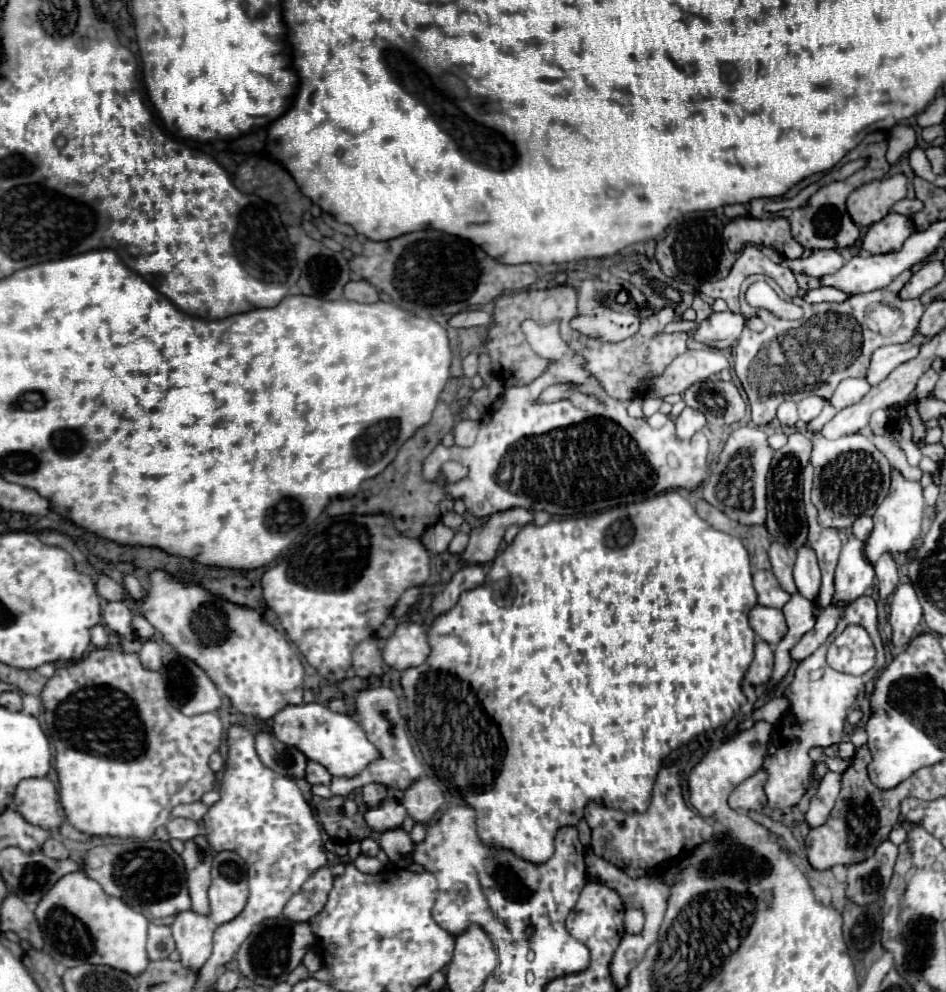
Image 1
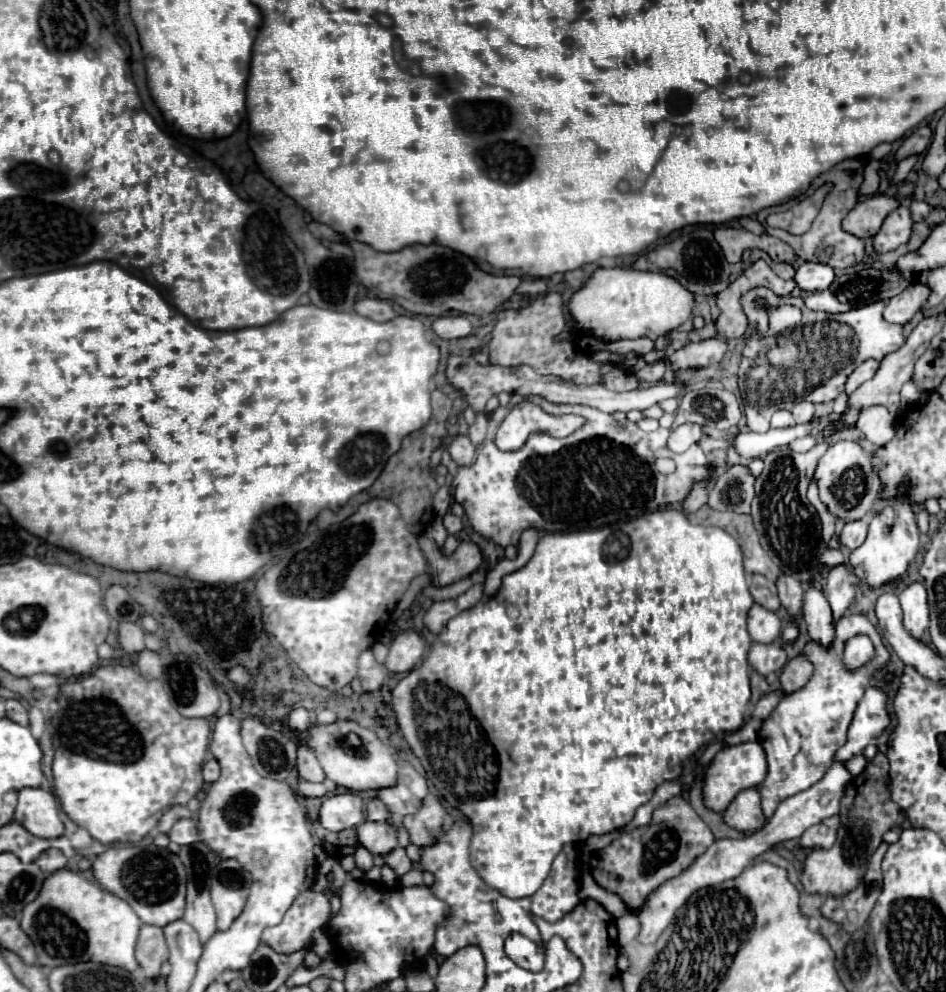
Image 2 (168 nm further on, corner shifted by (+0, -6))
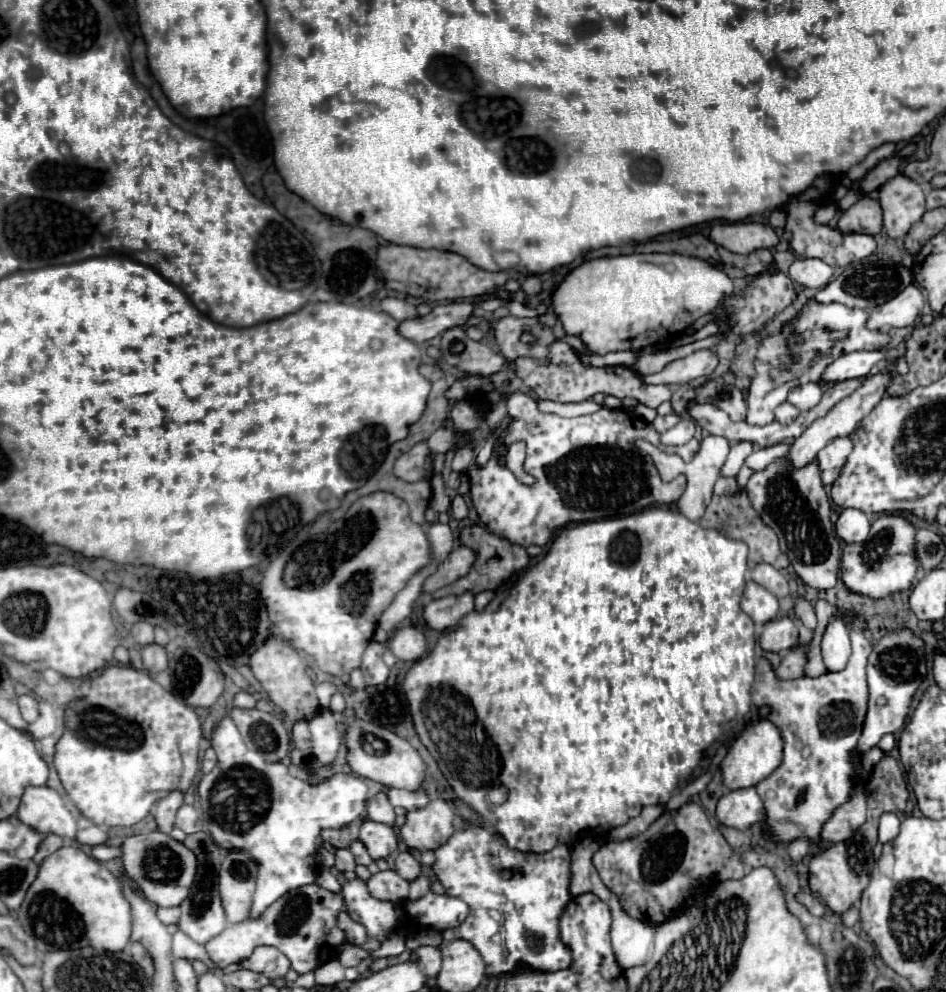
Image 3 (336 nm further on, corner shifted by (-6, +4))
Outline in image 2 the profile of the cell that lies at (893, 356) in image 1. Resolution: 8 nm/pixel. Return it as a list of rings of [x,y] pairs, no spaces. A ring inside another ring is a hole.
[[[865,360],[861,366],[857,366],[857,368],[849,374],[849,378],[847,378],[847,382],[845,382],[845,392],[851,394],[857,386],[861,386],[861,384],[867,382],[869,378],[873,378],[877,366],[879,366],[877,360]]]

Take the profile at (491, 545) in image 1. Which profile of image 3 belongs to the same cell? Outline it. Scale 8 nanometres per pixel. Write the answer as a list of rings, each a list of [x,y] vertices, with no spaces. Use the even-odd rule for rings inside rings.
[[[457,546],[443,564],[439,564],[437,572],[433,576],[429,576],[423,584],[425,592],[435,592],[441,586],[447,586],[463,576],[467,576],[467,572],[471,570],[473,562],[475,562],[477,554],[469,548],[469,546]]]

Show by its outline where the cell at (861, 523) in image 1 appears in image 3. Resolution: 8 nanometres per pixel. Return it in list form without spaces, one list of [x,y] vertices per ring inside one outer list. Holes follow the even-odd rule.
[[[853,508],[841,510],[841,514],[839,514],[837,522],[835,522],[837,536],[847,544],[867,540],[869,528],[871,528],[869,516],[865,512],[861,512],[861,510],[853,510]]]

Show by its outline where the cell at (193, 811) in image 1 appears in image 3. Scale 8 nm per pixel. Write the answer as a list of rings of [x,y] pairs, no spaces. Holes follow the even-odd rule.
[[[169,792],[163,800],[159,800],[159,804],[155,806],[155,820],[157,820],[161,832],[171,832],[173,822],[175,822],[175,814],[181,806],[183,806],[181,792]]]

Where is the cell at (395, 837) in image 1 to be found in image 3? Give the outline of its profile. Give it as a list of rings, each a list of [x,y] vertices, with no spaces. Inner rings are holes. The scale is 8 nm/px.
[[[401,850],[395,856],[395,870],[405,878],[405,880],[413,880],[421,874],[421,864],[415,858],[415,854],[411,850]]]

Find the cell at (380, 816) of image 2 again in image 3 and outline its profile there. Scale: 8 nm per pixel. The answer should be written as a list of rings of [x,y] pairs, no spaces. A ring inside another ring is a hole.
[[[379,792],[377,796],[373,796],[367,804],[367,816],[375,822],[385,822],[385,824],[391,824],[395,822],[395,812],[393,812],[393,806],[387,798],[385,792]]]

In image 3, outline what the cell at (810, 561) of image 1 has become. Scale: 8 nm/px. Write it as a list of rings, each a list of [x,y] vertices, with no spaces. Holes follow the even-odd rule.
[[[839,614],[831,616],[827,630],[823,634],[821,642],[821,654],[827,670],[839,670],[845,668],[849,656],[851,656],[851,642],[849,642],[849,630]]]

